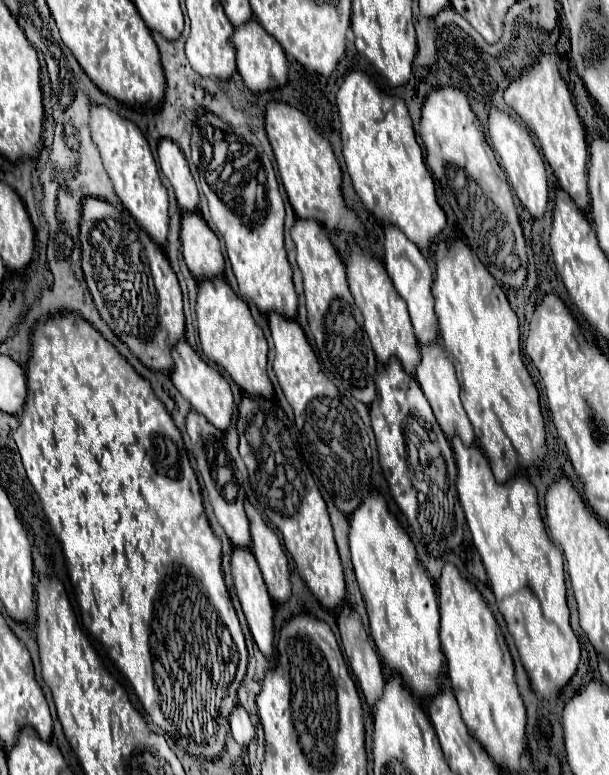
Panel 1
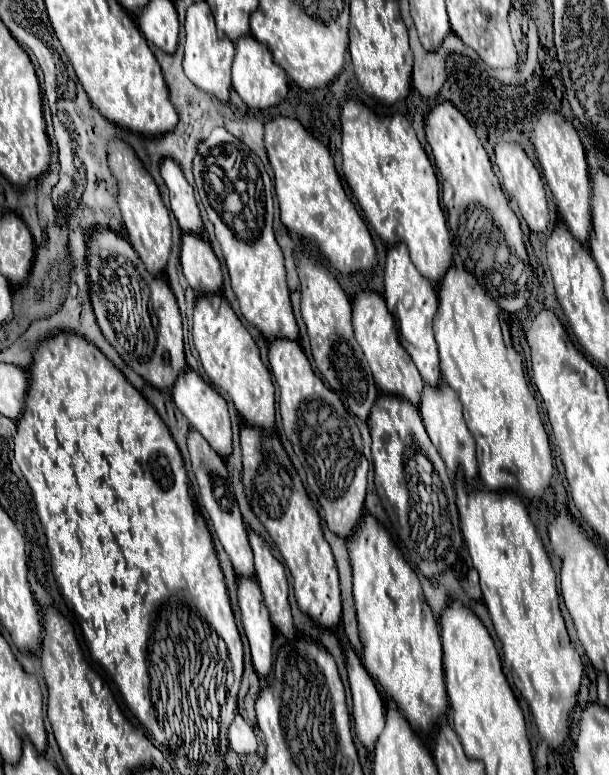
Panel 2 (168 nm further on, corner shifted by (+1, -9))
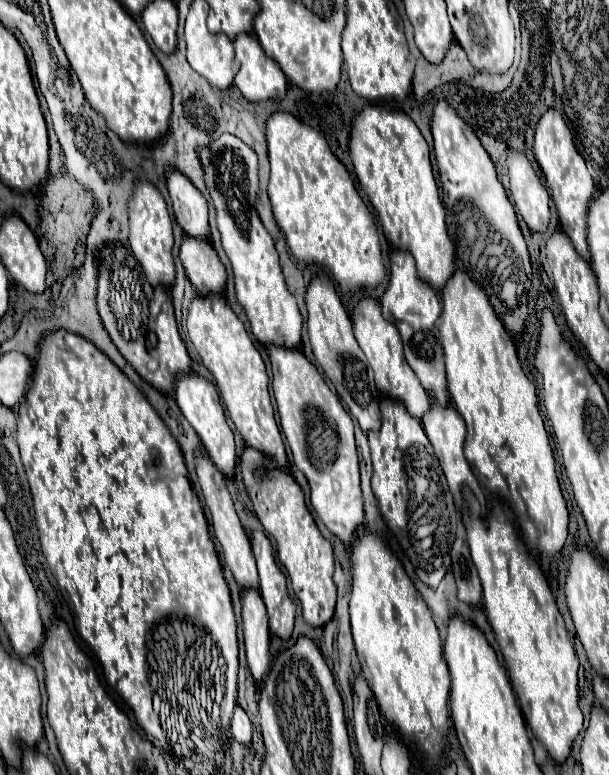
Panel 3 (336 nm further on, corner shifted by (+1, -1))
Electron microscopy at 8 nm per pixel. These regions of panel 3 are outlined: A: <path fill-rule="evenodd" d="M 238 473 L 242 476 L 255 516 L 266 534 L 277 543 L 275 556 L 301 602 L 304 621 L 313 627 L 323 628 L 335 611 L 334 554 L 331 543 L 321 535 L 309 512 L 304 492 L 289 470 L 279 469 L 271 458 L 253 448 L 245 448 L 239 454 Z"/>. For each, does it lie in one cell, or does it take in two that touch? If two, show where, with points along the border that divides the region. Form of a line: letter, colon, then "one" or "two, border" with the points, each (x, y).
A: one

